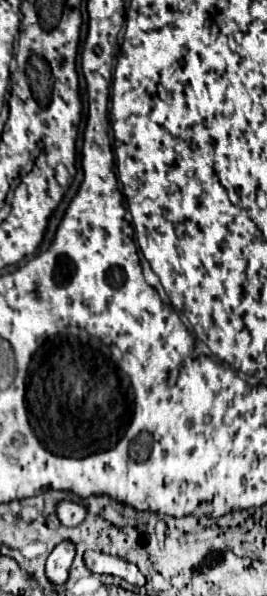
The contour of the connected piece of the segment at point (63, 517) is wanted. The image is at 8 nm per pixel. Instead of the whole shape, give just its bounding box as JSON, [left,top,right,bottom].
[57,501,85,527]

